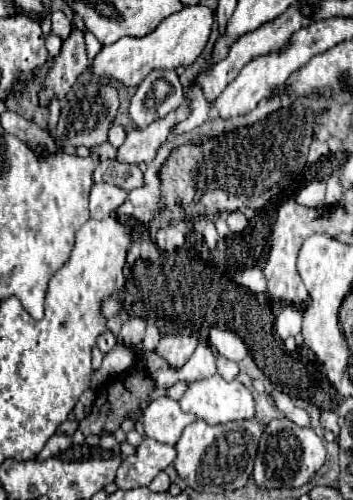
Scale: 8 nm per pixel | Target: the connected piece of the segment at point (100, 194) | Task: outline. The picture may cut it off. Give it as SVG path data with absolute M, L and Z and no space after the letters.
M96 184L90 192L90 216L94 220L108 218L124 200L126 194L122 188L112 184Z

